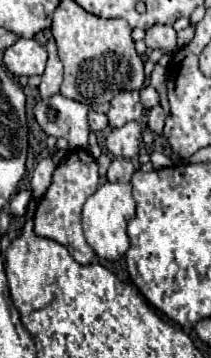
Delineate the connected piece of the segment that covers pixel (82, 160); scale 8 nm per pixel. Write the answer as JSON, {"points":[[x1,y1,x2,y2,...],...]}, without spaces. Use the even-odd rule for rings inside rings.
{"points":[[86,150,70,152,62,164,52,174,52,184,48,186,44,198,38,202,34,212,34,234,40,238,56,238,62,246,66,246,72,254,72,258,86,266,90,264,96,254,88,246,84,234,82,234,82,206,86,198,90,198,98,188,100,176,98,176,98,164]]}

